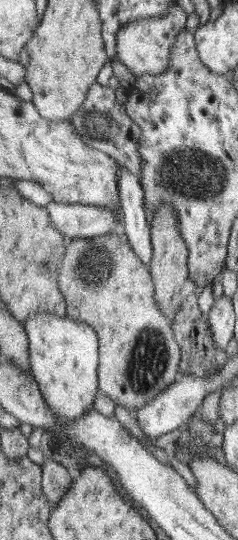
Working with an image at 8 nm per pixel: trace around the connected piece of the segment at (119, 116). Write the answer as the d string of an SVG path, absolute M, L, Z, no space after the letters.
M97 82L93 83L87 91L86 100L82 106L72 115L69 120L74 126L74 130L92 148L106 152L117 161L118 165L127 169L138 179L141 163L137 146L139 137L139 126L127 116L125 109L115 101L112 86L101 86Z

